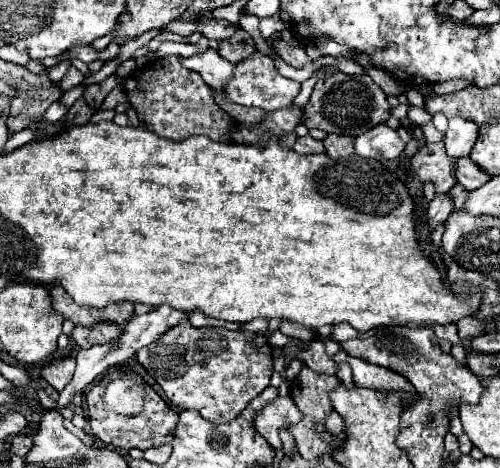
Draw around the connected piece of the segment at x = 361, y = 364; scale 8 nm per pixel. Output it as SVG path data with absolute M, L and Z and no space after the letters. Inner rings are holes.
M339 351L332 357L337 363L347 363L353 369L353 381L357 387L367 387L367 389L377 389L377 391L407 391L407 393L415 393L413 385L409 385L409 381L391 371L391 369L383 369L381 365L373 365L369 361L363 361L361 357L353 357L347 351Z

